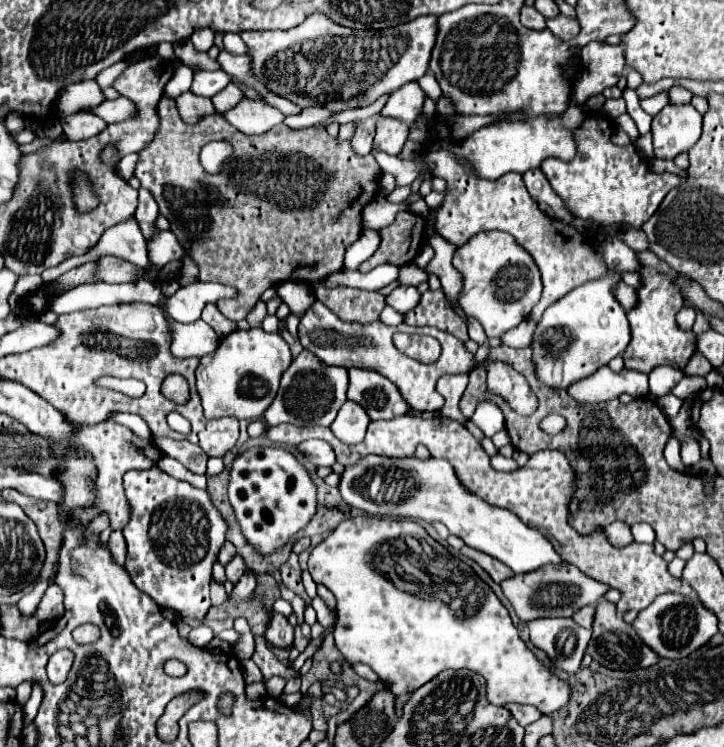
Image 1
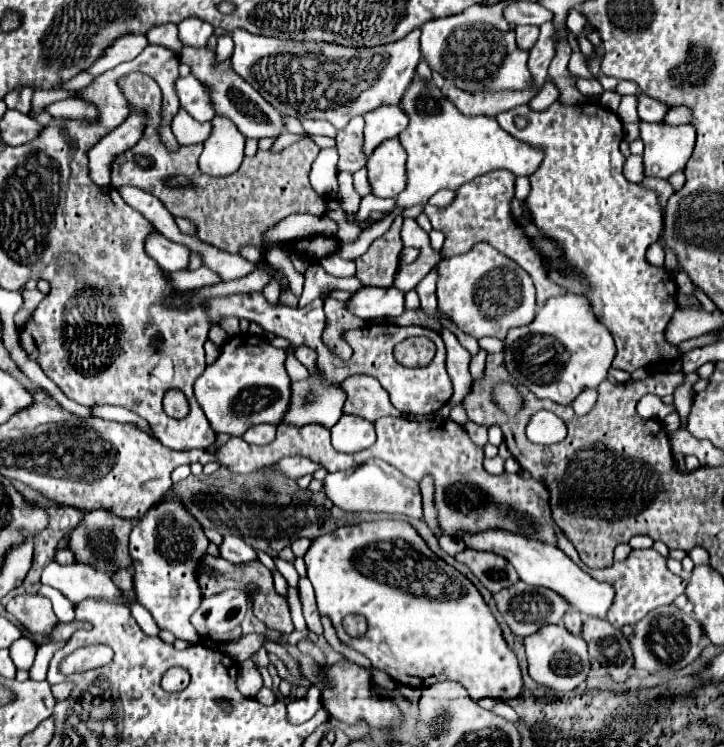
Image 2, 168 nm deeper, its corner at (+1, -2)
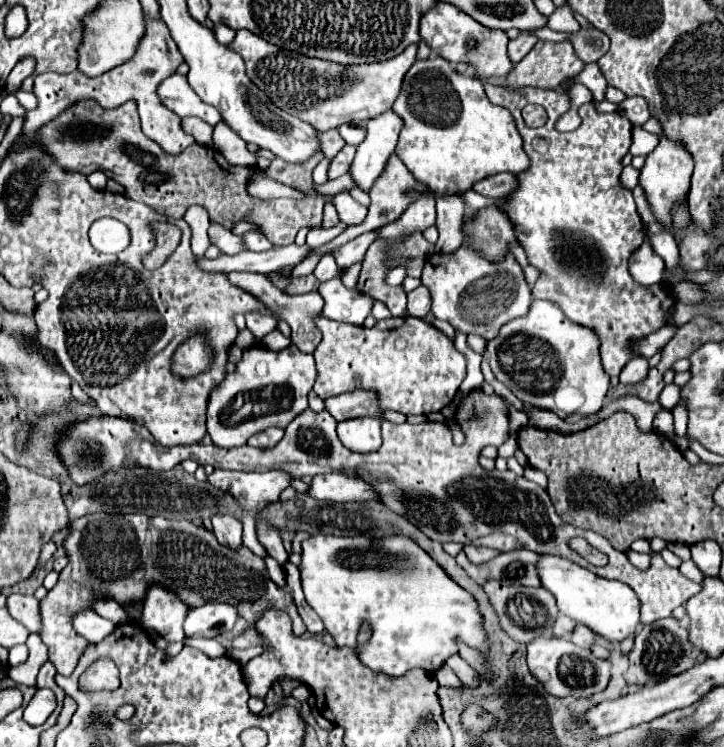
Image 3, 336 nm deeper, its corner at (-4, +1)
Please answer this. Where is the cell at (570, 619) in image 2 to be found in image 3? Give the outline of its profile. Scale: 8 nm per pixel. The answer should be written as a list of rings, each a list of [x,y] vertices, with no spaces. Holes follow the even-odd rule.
[[[561,615],[561,617],[557,617],[557,621],[555,621],[555,625],[553,625],[553,635],[555,635],[555,637],[565,637],[565,639],[569,639],[571,633],[573,633],[573,629],[575,629],[575,621],[569,621],[569,617]]]

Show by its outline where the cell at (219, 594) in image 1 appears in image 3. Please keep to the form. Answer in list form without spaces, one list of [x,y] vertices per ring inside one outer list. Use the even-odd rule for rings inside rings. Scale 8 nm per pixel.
[[[93,513],[71,523],[63,547],[69,563],[59,573],[57,585],[39,605],[43,617],[41,639],[49,647],[49,661],[53,661],[57,673],[65,677],[75,671],[79,657],[89,647],[89,641],[73,629],[73,617],[79,611],[91,609],[97,597],[113,597],[121,607],[143,603],[149,585],[169,589],[191,609],[207,601],[237,605],[237,613],[249,623],[255,623],[267,609],[281,609],[291,617],[293,633],[297,637],[305,633],[293,597],[289,597],[287,589],[277,587],[269,579],[259,555],[245,547],[229,549],[219,545],[209,529],[197,527],[191,521]],[[251,599],[255,601],[251,603]]]

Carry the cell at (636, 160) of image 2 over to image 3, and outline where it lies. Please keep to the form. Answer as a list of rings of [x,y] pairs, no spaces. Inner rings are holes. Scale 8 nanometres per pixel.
[[[631,165],[625,167],[623,173],[621,173],[621,177],[619,177],[619,181],[621,181],[621,185],[623,185],[625,189],[633,189],[633,187],[639,183],[639,171],[633,169]]]

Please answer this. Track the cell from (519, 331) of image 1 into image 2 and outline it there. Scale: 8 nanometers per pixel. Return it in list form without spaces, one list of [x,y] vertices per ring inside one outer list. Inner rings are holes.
[[[480,338],[478,344],[486,352],[500,352],[504,348],[504,340],[498,340],[498,338]]]

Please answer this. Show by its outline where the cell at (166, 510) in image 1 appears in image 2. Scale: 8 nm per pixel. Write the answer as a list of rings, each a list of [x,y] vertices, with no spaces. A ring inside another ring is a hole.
[[[170,494],[154,504],[130,532],[130,558],[138,602],[150,610],[162,630],[170,630],[176,638],[192,644],[200,642],[200,636],[190,622],[202,602],[196,570],[200,560],[206,556],[208,544],[210,540],[206,538],[202,524],[186,510],[182,498]]]

